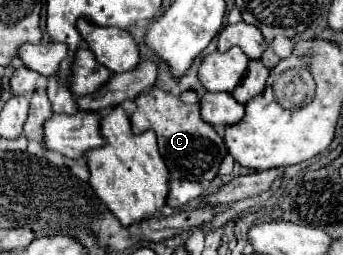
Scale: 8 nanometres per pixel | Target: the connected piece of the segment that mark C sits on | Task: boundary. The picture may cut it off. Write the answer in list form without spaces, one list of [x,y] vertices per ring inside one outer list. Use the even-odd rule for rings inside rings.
[[[153,88],[151,92],[141,94],[137,100],[137,110],[131,116],[133,132],[155,130],[159,154],[167,164],[171,178],[211,182],[217,176],[221,160],[227,156],[227,146],[217,130],[203,122],[199,116],[199,104],[185,104],[181,96]]]

